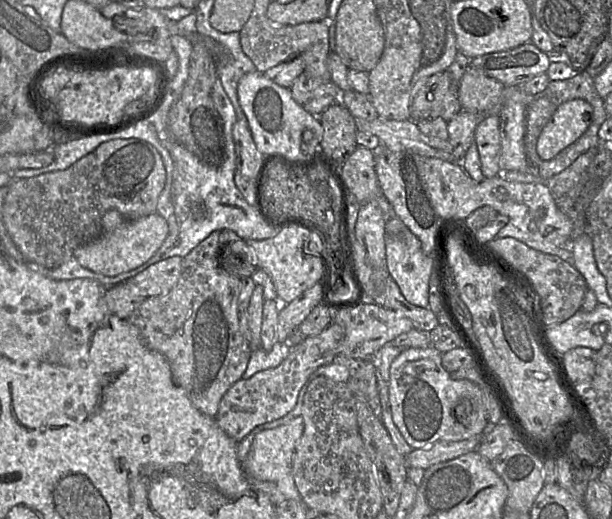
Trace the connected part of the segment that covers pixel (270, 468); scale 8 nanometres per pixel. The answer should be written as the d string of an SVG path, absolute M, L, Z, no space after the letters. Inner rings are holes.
M298 416L287 424L263 430L256 435L244 462L246 474L258 481L273 482L286 499L301 500L292 475L295 448L304 431L304 419Z

